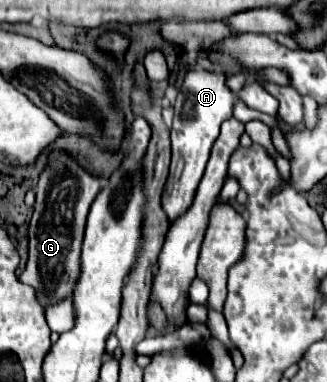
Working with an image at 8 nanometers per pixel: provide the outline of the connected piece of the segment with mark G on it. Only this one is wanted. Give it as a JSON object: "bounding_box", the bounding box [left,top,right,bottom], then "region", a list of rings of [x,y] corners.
{"bounding_box":[21,151,99,311],"region":[[[55,151],[53,155],[59,157],[49,159],[37,185],[37,201],[29,223],[29,261],[21,273],[21,281],[35,289],[43,311],[73,293],[73,281],[77,281],[77,273],[81,273],[81,243],[87,213],[99,193],[97,177],[91,177],[85,169],[77,167],[69,155],[61,151]]]}

